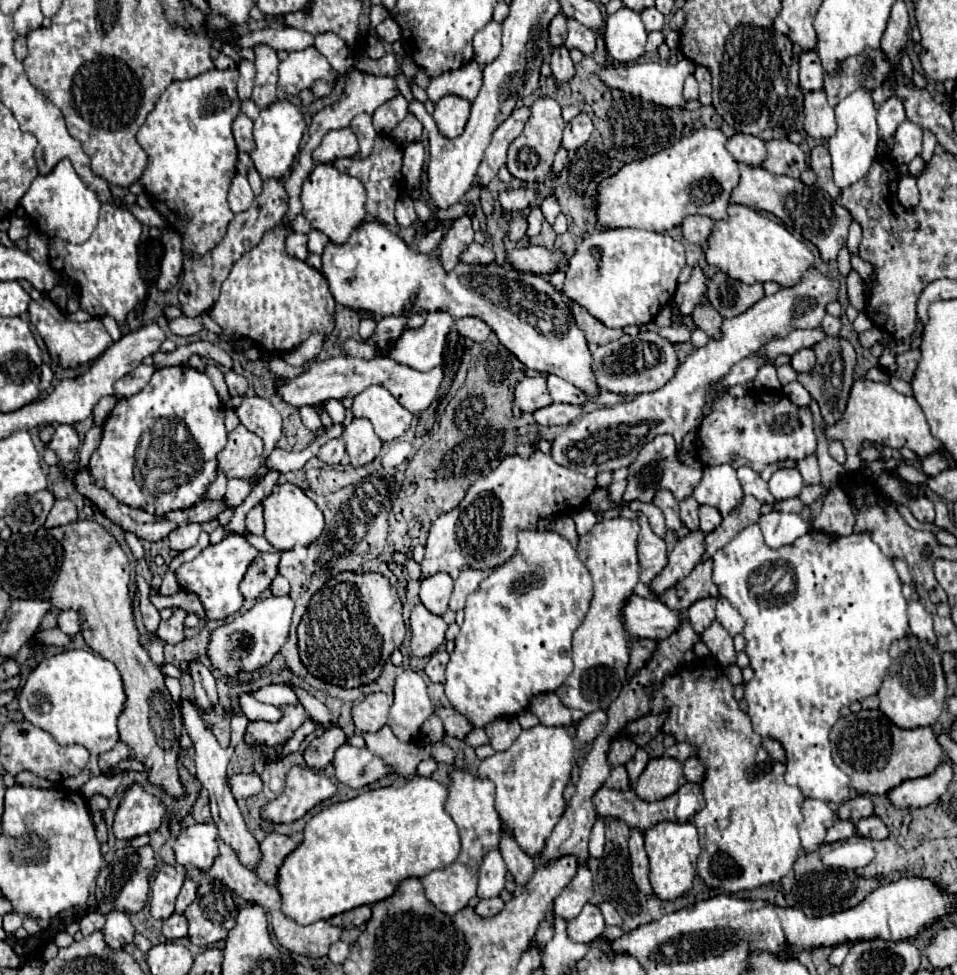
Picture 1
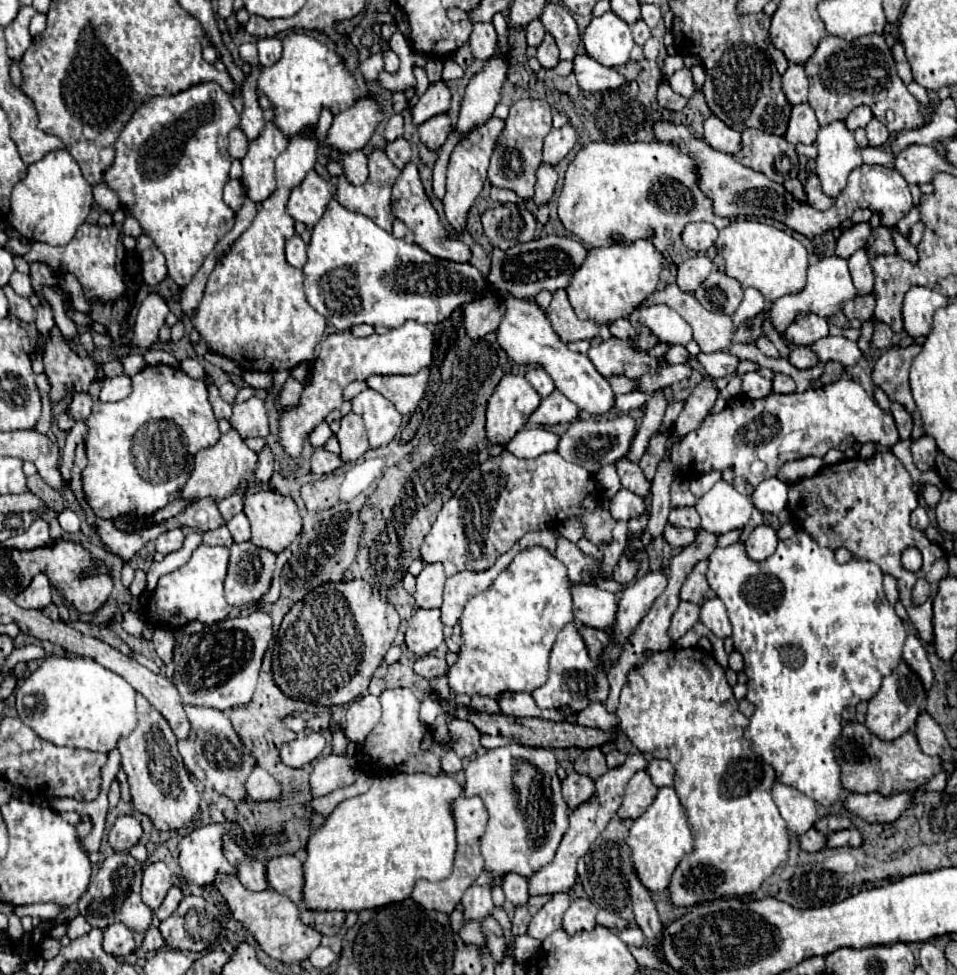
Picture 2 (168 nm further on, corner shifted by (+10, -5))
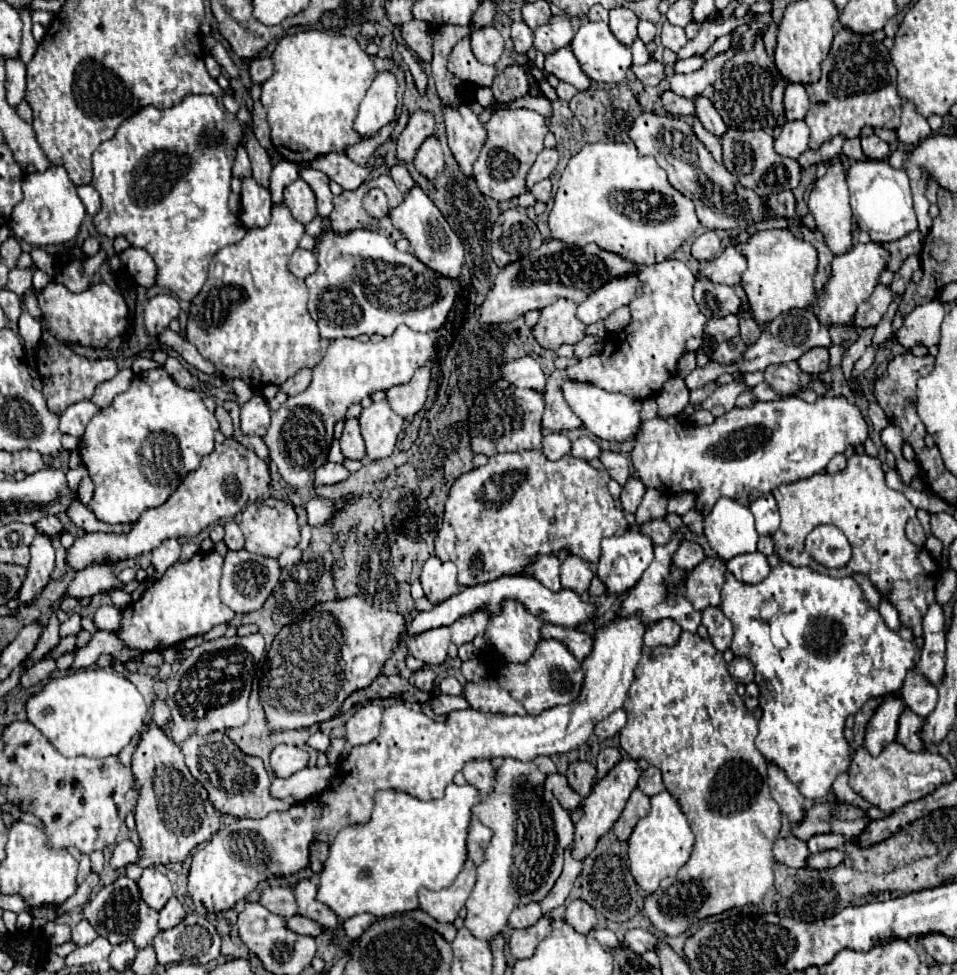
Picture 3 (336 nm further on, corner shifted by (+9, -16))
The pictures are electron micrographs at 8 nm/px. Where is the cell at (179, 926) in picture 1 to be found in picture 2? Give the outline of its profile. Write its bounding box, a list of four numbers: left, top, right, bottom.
[141,927,165,951]

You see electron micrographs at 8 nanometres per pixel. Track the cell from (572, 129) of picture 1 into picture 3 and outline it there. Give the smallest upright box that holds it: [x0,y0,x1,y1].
[526,148,560,188]

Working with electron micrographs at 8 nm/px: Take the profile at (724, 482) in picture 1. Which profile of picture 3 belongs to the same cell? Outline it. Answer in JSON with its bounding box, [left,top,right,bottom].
[704,498,758,560]

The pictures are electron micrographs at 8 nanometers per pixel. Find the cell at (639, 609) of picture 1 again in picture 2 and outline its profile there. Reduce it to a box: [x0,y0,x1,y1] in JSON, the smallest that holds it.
[571,583,617,629]

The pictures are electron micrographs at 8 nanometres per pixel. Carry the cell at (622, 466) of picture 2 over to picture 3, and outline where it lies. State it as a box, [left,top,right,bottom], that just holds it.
[600,450,630,486]

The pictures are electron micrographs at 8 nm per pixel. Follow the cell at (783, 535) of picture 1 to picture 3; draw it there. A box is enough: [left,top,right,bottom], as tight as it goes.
[726,552,770,584]

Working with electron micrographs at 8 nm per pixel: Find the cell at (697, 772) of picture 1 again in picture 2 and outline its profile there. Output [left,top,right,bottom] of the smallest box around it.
[645,759,673,787]

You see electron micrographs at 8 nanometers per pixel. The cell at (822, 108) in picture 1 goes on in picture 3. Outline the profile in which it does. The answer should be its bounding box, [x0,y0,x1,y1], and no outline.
[774,122,810,158]

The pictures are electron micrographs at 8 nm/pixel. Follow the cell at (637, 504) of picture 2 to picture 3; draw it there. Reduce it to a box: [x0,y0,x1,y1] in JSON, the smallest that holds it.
[620,478,646,514]

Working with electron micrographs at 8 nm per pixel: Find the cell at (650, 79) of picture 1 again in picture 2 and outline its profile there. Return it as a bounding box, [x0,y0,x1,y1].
[573,55,627,91]

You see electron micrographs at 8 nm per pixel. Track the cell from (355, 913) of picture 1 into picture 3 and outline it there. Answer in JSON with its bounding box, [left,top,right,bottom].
[288,914,324,938]

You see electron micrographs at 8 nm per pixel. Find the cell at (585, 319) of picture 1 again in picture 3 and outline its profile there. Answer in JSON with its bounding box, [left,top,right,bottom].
[532,298,586,350]

